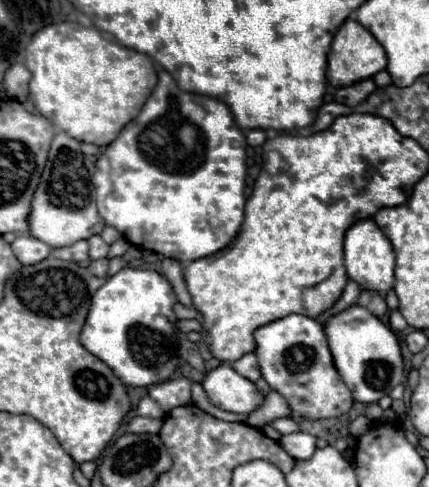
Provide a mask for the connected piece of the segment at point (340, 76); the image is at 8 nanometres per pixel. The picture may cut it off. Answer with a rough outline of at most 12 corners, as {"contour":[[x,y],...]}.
{"contour":[[358,21],[332,39],[326,77],[348,87],[386,69],[386,51]]}

